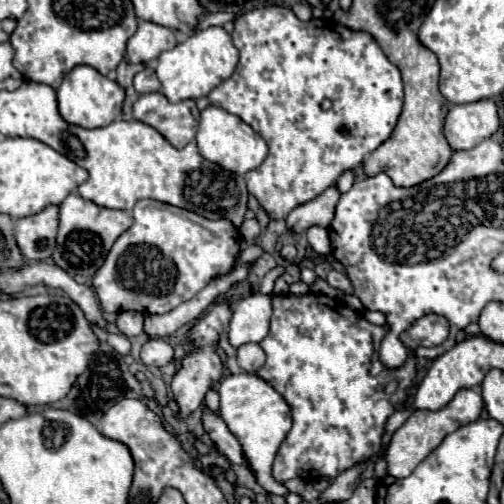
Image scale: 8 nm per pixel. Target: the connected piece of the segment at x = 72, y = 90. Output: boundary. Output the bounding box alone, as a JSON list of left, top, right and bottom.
[56,65,124,129]

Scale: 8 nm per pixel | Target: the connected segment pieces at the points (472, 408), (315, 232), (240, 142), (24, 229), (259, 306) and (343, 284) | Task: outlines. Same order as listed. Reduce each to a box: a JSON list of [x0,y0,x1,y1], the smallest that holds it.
[[386,389,484,479],[308,225,330,255],[196,105,268,175],[16,205,58,261],[228,293,272,347],[326,271,352,293]]

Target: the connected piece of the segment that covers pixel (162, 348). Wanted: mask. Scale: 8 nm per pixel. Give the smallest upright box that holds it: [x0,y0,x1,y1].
[140,339,174,367]

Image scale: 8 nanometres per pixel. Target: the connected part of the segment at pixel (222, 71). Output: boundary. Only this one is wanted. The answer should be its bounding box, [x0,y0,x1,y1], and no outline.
[156,27,238,103]

